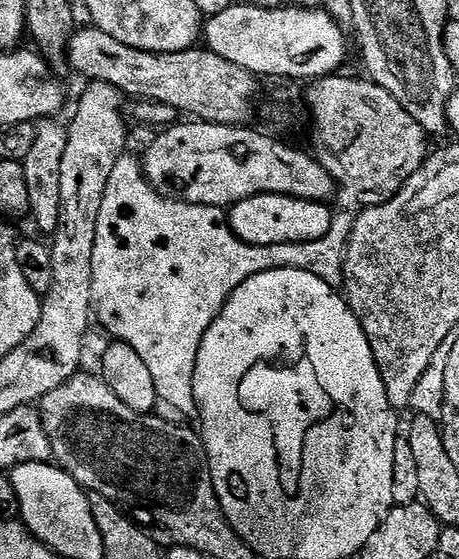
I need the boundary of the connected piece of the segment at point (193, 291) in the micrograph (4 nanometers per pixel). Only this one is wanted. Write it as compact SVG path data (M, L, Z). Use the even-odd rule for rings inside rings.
M126 154L115 162L107 190L103 194L103 206L99 206L99 218L95 226L95 250L91 254L92 315L110 332L114 341L131 346L139 358L143 358L151 378L155 381L157 398L168 401L180 409L186 418L198 415L197 399L193 393L195 362L203 334L221 312L229 295L247 278L263 274L267 270L290 268L307 270L315 278L323 278L332 288L340 289L345 275L345 247L353 229L355 216L351 211L334 211L331 230L315 242L291 242L279 246L251 246L243 242L229 229L224 208L206 204L189 204L186 200L170 198L155 191L143 175L143 164L132 154Z

